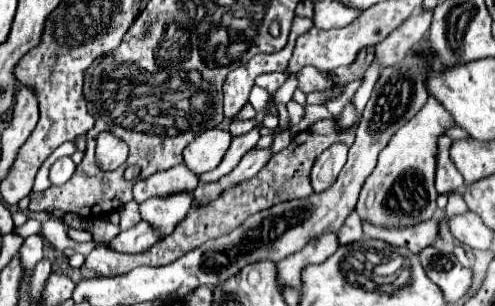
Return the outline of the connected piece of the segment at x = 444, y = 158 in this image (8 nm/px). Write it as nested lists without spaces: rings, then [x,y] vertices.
[[[448,135],[440,137],[440,157],[438,157],[438,169],[436,169],[436,191],[438,193],[450,193],[464,187],[464,179],[460,171],[454,167],[450,159],[450,147],[452,139]]]

